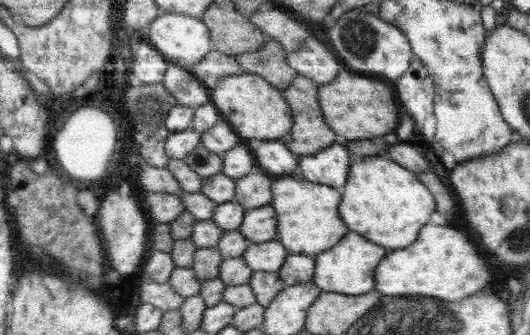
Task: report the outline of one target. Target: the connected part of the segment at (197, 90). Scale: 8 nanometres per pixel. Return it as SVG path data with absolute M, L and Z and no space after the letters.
M170 64L162 81L179 105L196 109L198 106L210 102L208 89L190 71L186 71L182 67Z

